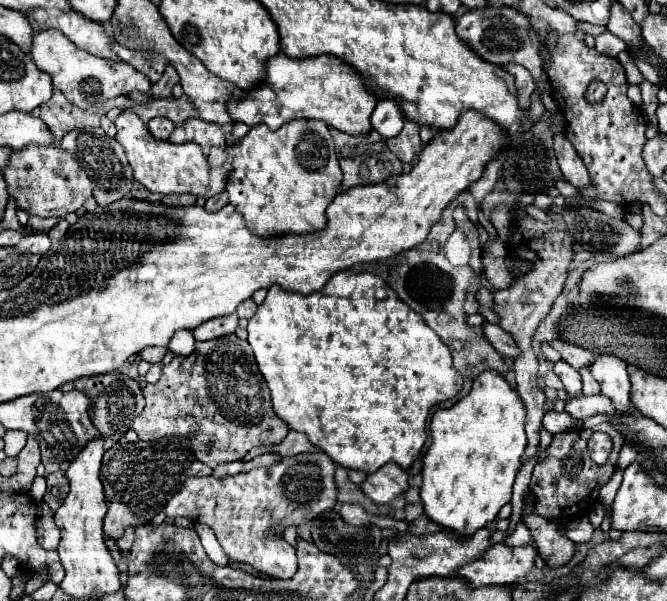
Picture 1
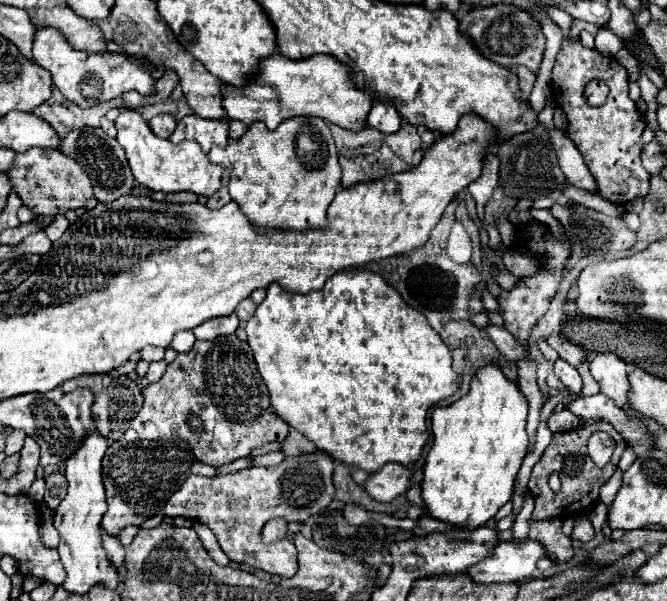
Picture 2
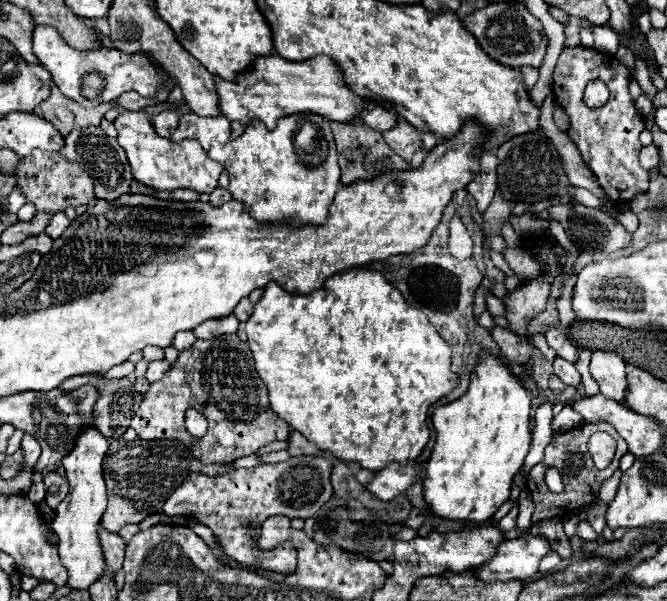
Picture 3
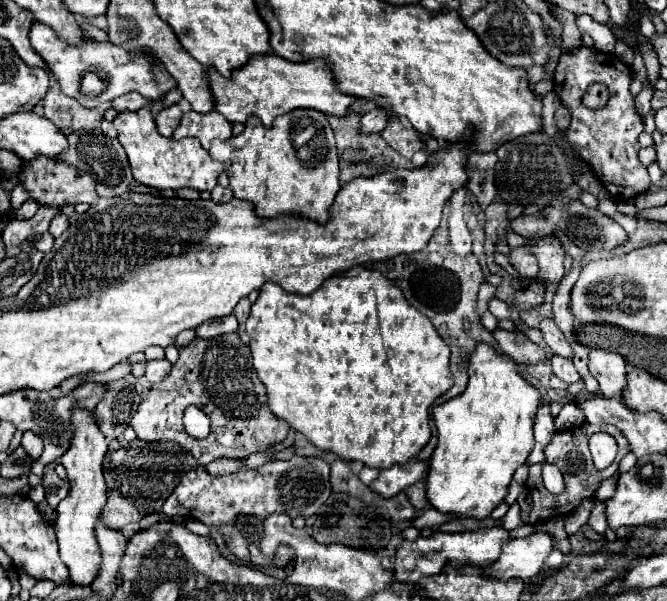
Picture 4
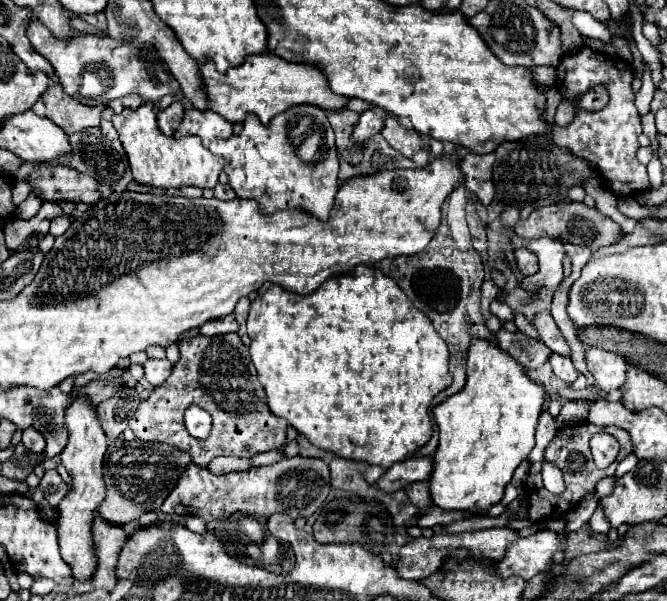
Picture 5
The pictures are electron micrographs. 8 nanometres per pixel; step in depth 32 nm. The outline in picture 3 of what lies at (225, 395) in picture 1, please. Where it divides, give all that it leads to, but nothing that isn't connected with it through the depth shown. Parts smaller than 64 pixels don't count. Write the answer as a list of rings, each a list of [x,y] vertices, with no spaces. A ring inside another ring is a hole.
[[[238,334],[198,340],[192,348],[180,352],[164,380],[150,384],[138,414],[132,418],[132,428],[142,440],[180,440],[204,464],[234,462],[274,440],[286,440],[290,434],[290,426],[272,412],[266,386],[254,368],[252,352]],[[188,408],[198,410],[208,420],[208,432],[202,438],[192,436],[184,426]]]

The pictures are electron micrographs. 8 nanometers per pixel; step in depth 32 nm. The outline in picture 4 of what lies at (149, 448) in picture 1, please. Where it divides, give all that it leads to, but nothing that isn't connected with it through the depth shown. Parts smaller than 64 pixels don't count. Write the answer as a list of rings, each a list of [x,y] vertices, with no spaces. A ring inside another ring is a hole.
[[[112,440],[104,458],[104,478],[108,486],[108,504],[102,510],[102,522],[106,528],[120,530],[128,522],[160,512],[164,500],[180,484],[184,472],[200,468],[192,454],[178,444],[170,442],[142,442],[142,440]],[[214,460],[212,464],[208,466],[202,466],[208,474],[212,476],[222,476],[222,474],[232,474],[236,472],[238,468],[242,468],[242,462],[240,460]]]

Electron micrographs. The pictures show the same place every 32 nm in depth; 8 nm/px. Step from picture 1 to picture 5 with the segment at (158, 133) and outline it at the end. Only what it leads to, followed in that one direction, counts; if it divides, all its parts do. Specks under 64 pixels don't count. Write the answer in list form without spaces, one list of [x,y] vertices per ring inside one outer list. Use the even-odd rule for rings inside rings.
[[[174,102],[174,104],[170,104],[168,108],[160,110],[158,116],[156,116],[156,118],[158,118],[158,128],[160,128],[160,132],[166,134],[166,136],[172,136],[174,130],[178,128],[182,116],[184,116],[184,108],[182,108],[180,102]]]

